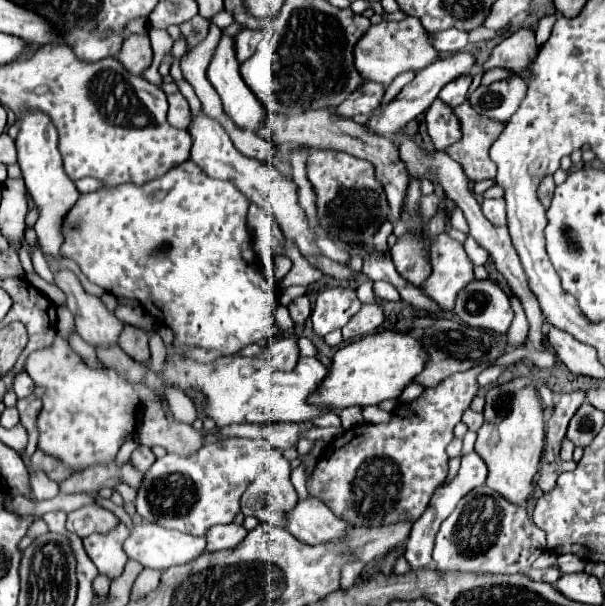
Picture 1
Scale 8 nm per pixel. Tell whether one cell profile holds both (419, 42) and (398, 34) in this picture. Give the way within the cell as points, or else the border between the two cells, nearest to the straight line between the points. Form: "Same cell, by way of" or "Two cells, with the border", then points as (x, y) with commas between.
Same cell, by way of (417, 33)

